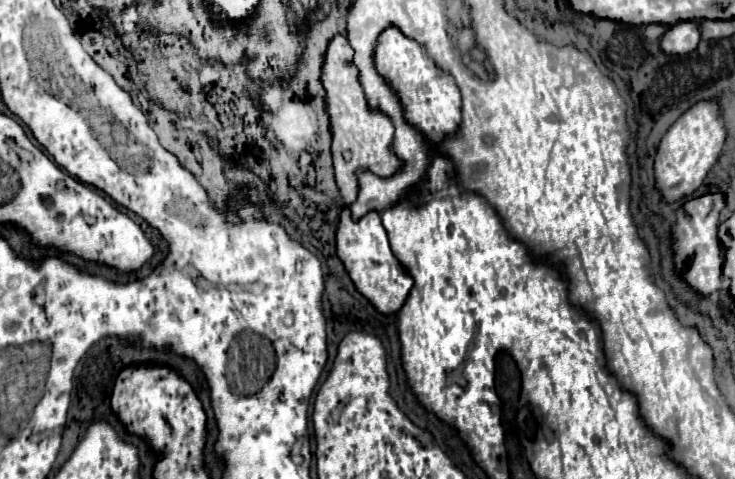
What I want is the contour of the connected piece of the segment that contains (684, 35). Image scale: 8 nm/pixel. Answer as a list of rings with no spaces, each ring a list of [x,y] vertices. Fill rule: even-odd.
[[[692,20],[678,22],[666,30],[660,46],[666,54],[688,54],[688,52],[696,50],[696,46],[700,42],[700,32],[702,32],[702,28],[698,22],[692,22]]]

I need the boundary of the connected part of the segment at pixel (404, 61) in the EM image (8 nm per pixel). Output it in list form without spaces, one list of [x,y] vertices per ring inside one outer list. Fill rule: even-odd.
[[[388,26],[388,30],[380,32],[380,38],[376,40],[376,50],[374,50],[374,66],[376,72],[392,86],[392,92],[398,96],[402,108],[404,108],[404,118],[410,126],[414,126],[420,134],[424,134],[426,142],[436,146],[444,138],[454,136],[460,128],[462,122],[462,98],[460,90],[454,82],[454,78],[440,70],[436,62],[426,54],[424,44],[404,36],[400,28]]]

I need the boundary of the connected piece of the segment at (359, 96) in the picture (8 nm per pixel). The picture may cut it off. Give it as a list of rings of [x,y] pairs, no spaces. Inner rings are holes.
[[[336,34],[330,38],[328,48],[324,52],[320,80],[326,92],[326,114],[330,118],[330,130],[332,130],[332,160],[334,160],[336,184],[340,188],[344,202],[352,204],[358,194],[358,184],[354,176],[354,170],[358,166],[368,168],[370,172],[382,178],[392,176],[402,166],[402,162],[390,150],[394,138],[394,126],[386,114],[368,108],[362,86],[358,82],[358,70],[352,64],[352,48],[344,34]],[[344,150],[352,152],[352,160],[346,162],[342,158]]]

